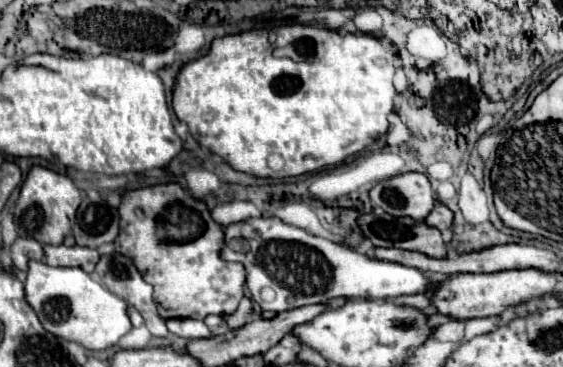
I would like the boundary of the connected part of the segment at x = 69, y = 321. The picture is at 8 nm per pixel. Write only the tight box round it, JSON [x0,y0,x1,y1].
[25,261,133,349]

